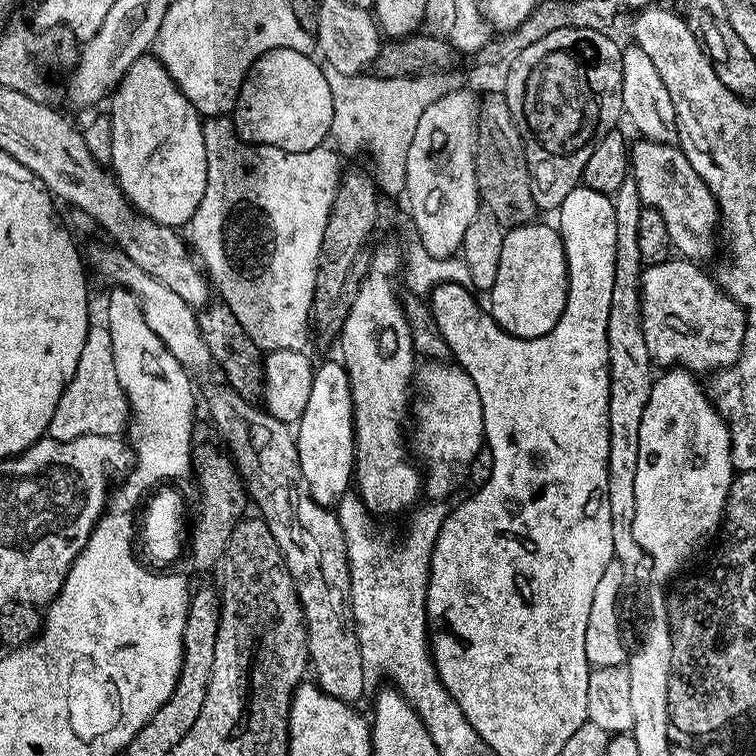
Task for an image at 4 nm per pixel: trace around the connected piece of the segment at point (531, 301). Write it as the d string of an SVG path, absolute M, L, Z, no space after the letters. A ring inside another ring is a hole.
M540 223L523 224L505 231L502 255L498 257L498 275L488 290L490 296L488 311L495 318L496 324L511 336L522 337L524 340L545 336L554 328L565 308L568 293L568 268L565 266L566 254L562 238L553 225L551 228L548 224Z

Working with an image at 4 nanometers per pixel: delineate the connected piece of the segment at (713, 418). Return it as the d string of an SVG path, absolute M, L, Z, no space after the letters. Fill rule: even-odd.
M679 366L669 367L667 370L655 377L652 382L652 388L649 391L649 397L646 400L645 410L642 411L641 424L637 432L637 464L634 469L634 514L633 536L638 546L644 551L647 563L652 563L652 568L656 572L661 572L664 576L672 576L700 547L703 546L704 540L708 540L712 535L717 535L724 519L724 507L730 494L730 486L734 479L734 469L732 466L732 443L728 433L728 423L720 417L719 410L712 403L705 385L699 384L697 377L687 368Z

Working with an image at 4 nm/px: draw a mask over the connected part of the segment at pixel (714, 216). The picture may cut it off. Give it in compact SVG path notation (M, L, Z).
M637 139L630 148L630 176L638 186L640 201L647 207L658 210L662 214L662 219L666 222L666 234L668 243L673 249L676 248L681 257L693 262L705 262L716 252L716 232L718 236L718 225L721 223L720 208L716 204L714 194L702 182L702 178L690 166L686 154L676 144L663 144L653 140Z

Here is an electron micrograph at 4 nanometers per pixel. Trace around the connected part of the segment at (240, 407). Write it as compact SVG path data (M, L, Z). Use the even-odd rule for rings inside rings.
M220 384L205 390L202 404L203 407L204 404L208 407L208 416L212 419L213 426L228 443L226 451L234 461L237 472L244 478L244 487L248 489L251 503L260 507L259 519L264 520L266 526L270 526L270 534L274 542L278 542L280 552L284 555L304 615L308 635L308 659L314 672L316 668L314 682L330 698L356 702L364 692L366 677L362 670L362 650L358 646L356 623L352 617L350 570L342 526L332 508L323 508L318 502L314 502L314 498L308 493L308 487L302 478L302 466L298 462L298 440L293 429L274 418L263 407L242 398L233 388Z

